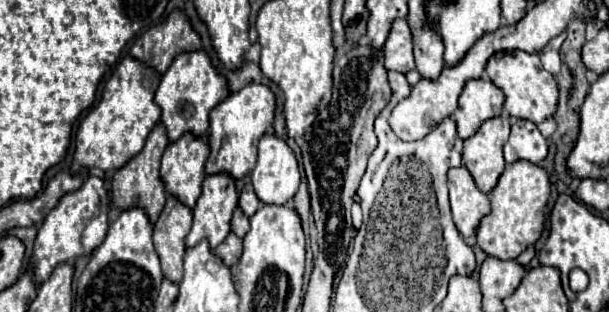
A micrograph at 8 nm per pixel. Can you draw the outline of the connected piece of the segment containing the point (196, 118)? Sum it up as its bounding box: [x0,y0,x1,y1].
[154,49,228,141]

